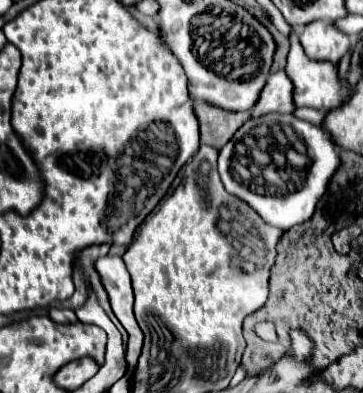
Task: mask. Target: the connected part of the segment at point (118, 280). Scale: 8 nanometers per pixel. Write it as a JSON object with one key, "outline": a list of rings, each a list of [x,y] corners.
{"outline":[[[103,256],[95,262],[104,288],[111,298],[111,308],[117,316],[117,320],[123,324],[123,328],[129,334],[127,342],[127,364],[129,372],[135,370],[137,358],[141,354],[141,344],[143,344],[143,332],[135,322],[133,316],[133,288],[131,288],[131,278],[129,272],[121,260],[121,256]]]}

